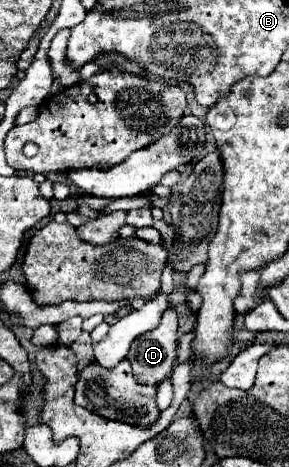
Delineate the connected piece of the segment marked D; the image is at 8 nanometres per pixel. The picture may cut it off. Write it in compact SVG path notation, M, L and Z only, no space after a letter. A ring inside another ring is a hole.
M169 307L159 325L131 343L127 355L135 381L141 385L159 385L175 367L177 359L177 313Z

